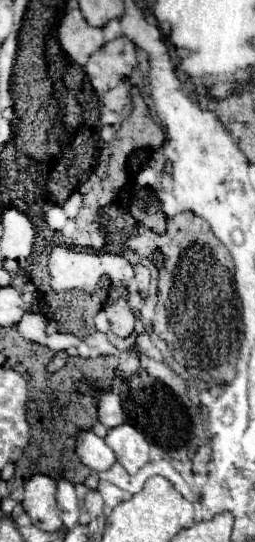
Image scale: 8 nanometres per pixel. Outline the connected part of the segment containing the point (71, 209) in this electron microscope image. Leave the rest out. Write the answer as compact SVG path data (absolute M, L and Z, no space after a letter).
M76 191L76 193L72 193L72 197L66 201L66 205L64 205L64 211L68 213L68 217L74 217L74 215L78 213L80 205L82 205L82 195Z

